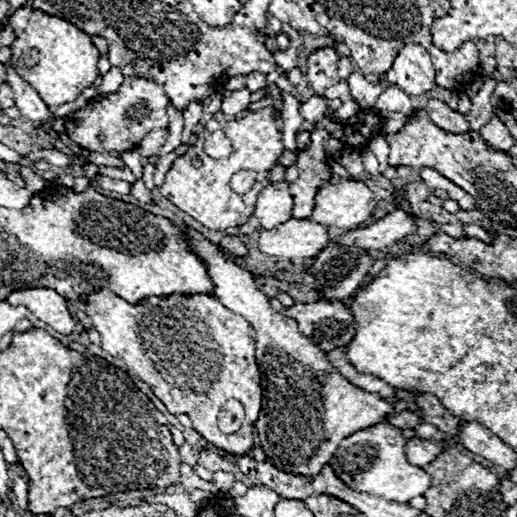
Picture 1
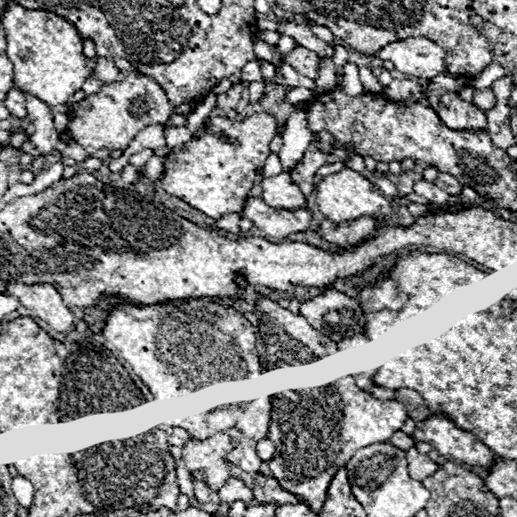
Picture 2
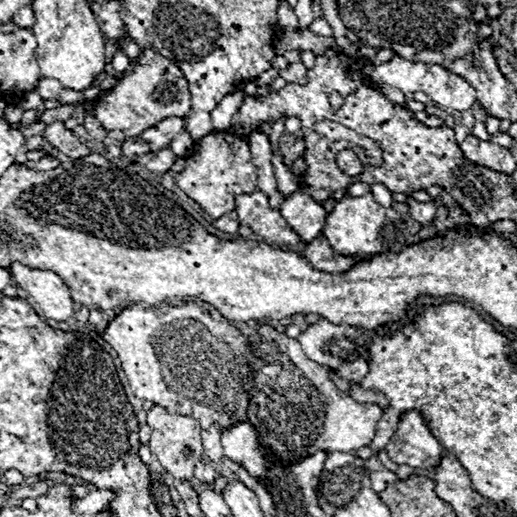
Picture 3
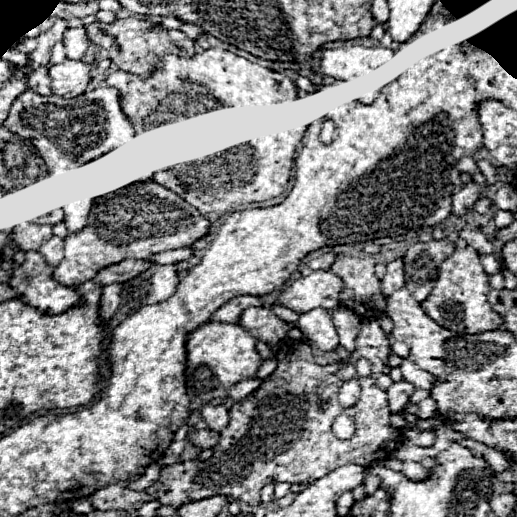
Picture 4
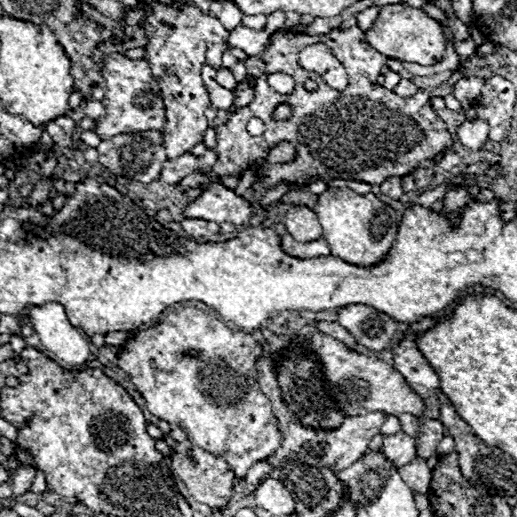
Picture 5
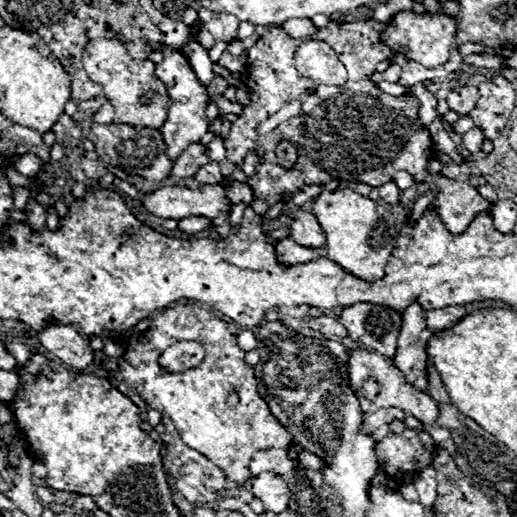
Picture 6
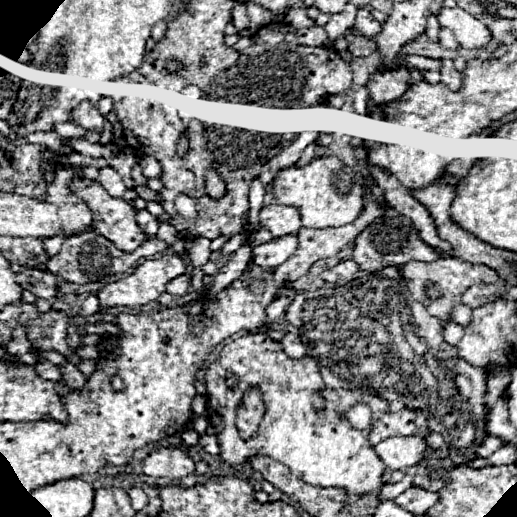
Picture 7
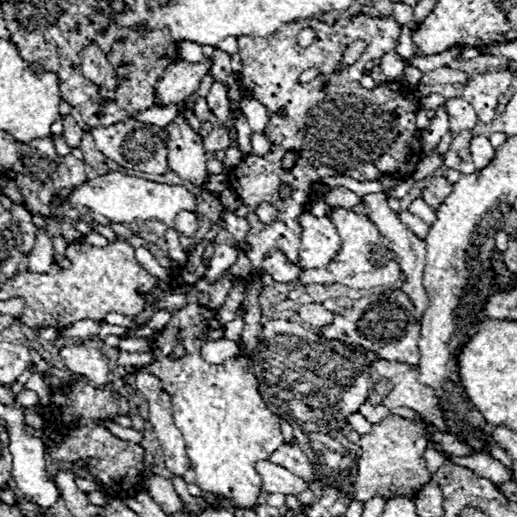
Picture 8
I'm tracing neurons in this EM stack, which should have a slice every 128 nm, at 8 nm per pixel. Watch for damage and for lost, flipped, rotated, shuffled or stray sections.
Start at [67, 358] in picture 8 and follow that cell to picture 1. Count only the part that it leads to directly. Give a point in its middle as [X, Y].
[46, 304]

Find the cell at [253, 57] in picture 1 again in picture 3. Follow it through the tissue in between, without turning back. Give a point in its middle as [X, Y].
[217, 14]

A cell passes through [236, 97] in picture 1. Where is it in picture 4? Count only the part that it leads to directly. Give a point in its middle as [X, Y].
[280, 432]

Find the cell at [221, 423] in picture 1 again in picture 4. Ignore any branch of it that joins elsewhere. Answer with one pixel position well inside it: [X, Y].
[132, 44]

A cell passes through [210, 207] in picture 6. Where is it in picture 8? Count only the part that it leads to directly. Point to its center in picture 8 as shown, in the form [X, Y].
[121, 198]

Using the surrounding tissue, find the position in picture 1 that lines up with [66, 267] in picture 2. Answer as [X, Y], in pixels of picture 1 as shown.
[70, 272]

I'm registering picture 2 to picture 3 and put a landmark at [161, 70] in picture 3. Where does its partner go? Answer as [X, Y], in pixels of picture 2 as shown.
[134, 82]

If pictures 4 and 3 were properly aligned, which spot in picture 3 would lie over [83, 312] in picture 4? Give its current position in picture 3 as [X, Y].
[400, 378]

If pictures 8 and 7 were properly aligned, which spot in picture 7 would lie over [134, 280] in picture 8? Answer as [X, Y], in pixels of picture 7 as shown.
[170, 362]

